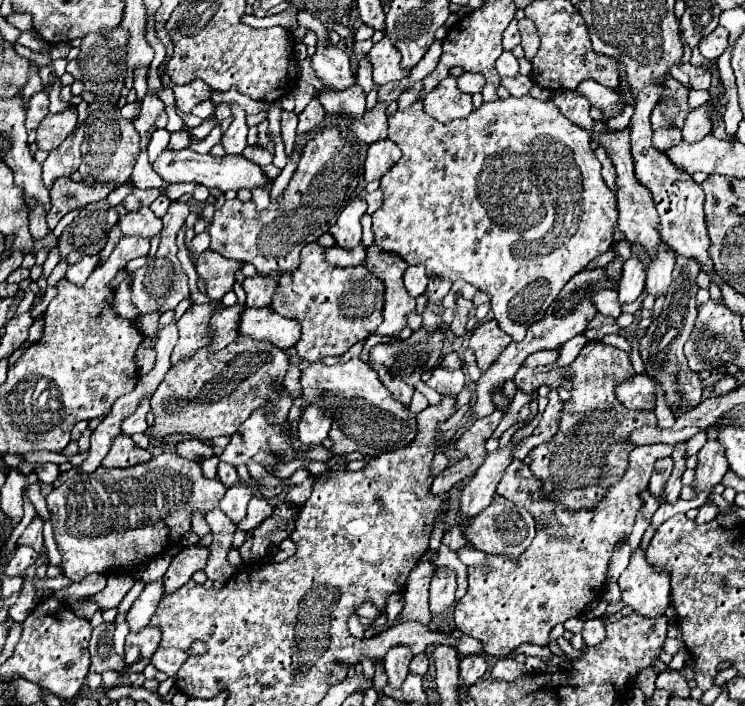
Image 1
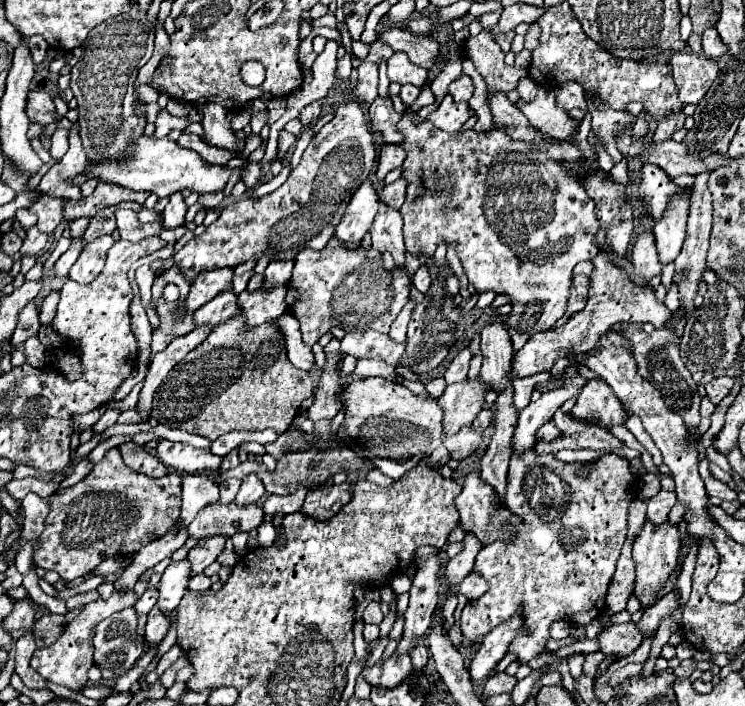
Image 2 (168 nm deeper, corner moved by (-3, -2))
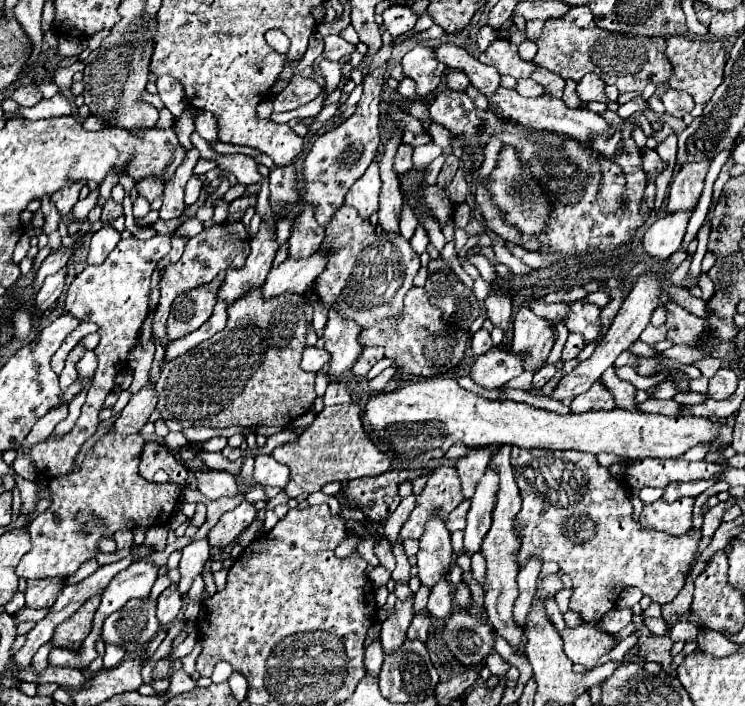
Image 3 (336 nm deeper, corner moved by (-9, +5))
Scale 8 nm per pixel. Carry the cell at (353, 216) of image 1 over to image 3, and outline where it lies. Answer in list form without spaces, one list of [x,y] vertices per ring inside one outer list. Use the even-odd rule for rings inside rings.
[[[374,160],[372,166],[368,166],[368,170],[364,172],[364,176],[352,184],[344,202],[348,206],[356,208],[362,218],[370,218],[370,214],[374,214],[378,210],[380,184],[382,182],[378,176],[378,162]]]

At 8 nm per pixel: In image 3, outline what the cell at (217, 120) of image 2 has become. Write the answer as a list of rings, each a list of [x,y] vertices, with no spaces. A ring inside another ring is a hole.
[[[198,110],[198,114],[196,114],[196,132],[208,142],[216,142],[218,126],[216,126],[214,116],[208,110]]]

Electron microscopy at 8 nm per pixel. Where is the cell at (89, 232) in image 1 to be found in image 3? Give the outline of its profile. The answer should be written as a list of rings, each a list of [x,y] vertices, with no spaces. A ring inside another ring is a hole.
[[[112,198],[104,204],[104,208],[102,208],[102,222],[104,224],[110,224],[114,218],[118,218],[118,216],[122,216],[122,204],[118,204],[118,202],[114,202]]]

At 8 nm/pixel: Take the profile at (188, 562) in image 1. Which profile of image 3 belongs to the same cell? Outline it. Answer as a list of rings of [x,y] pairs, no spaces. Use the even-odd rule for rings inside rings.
[[[242,502],[238,504],[232,512],[226,512],[220,522],[210,530],[208,534],[208,540],[210,540],[210,546],[218,546],[218,548],[224,548],[228,544],[232,544],[238,534],[248,528],[256,518],[256,508],[252,502]]]

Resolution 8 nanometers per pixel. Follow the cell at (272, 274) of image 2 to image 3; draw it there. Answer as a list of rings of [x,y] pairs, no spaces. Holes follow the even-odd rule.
[[[312,206],[306,208],[294,222],[290,244],[290,258],[308,258],[312,256],[324,240],[324,226],[312,216]]]

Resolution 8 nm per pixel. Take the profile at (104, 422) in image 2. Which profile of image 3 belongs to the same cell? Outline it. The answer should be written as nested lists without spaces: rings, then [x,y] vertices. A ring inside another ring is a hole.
[[[140,330],[140,338],[138,338],[136,346],[128,354],[128,366],[134,370],[134,380],[132,380],[132,386],[130,386],[132,394],[136,394],[148,382],[154,352],[156,352],[156,346],[154,346],[150,334],[146,330]]]

